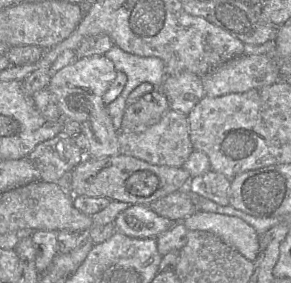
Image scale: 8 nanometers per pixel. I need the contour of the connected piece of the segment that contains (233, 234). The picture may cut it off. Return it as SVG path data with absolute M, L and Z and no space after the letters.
M197 210L186 217L183 224L187 230L213 233L252 262L258 256L260 236L239 217Z

